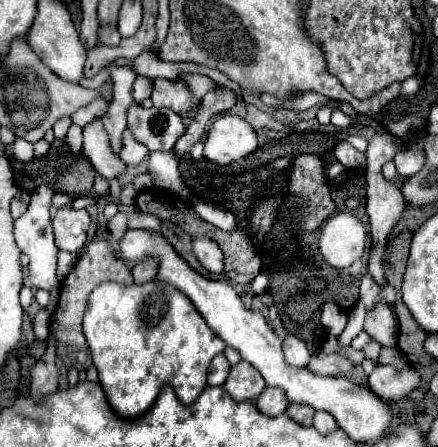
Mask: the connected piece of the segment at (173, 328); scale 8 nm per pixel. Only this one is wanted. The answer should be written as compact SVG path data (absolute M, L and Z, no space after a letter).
M154 280L130 286L106 282L94 288L84 314L84 336L106 398L124 418L144 414L164 384L174 386L182 404L192 404L206 388L210 360L226 348L182 292Z

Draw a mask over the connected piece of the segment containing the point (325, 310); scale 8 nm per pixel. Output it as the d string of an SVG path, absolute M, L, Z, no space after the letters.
M326 302L322 306L322 318L320 318L320 322L328 330L330 336L340 336L342 330L344 330L346 318L344 318L344 312L334 302Z

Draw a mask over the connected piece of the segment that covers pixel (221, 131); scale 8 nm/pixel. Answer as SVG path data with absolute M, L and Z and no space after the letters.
M224 114L208 130L204 158L216 164L230 164L246 158L258 148L256 130L242 118Z

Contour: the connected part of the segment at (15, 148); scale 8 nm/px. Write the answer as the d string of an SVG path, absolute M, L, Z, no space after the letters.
M16 138L14 144L12 144L12 156L14 156L16 160L28 162L28 160L34 156L34 152L32 152L32 144L26 142L26 140L22 140L22 138Z

